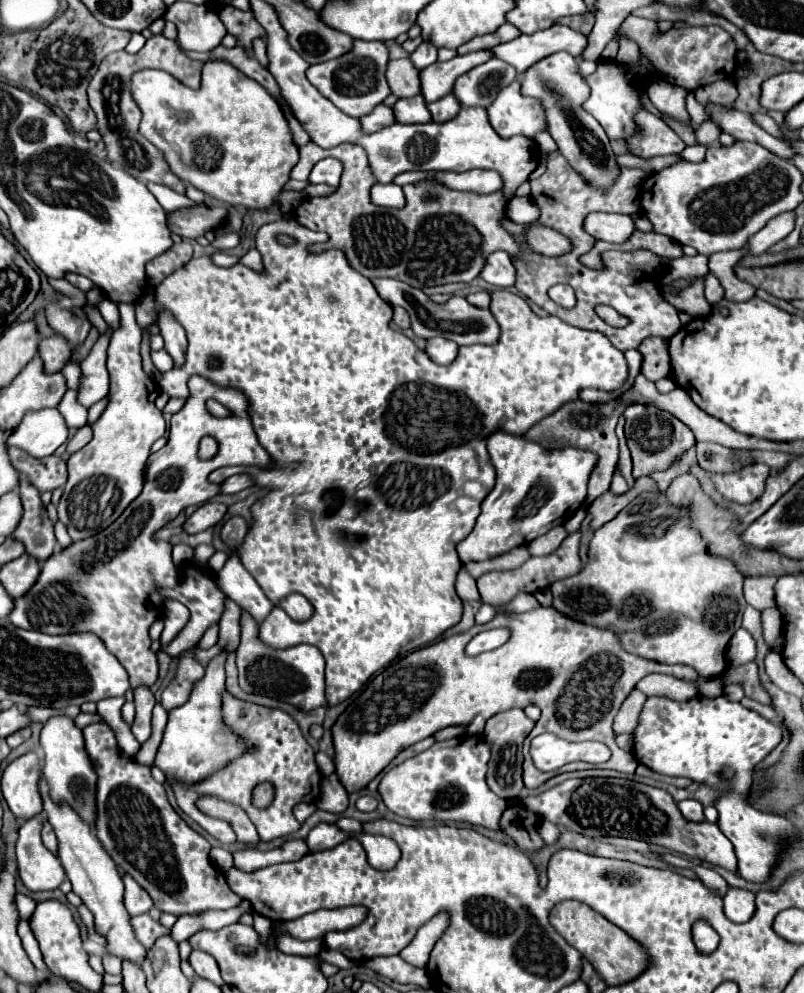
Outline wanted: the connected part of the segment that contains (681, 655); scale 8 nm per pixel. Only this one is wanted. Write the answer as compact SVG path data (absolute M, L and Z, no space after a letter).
M638 494L616 518L594 532L582 570L550 586L554 610L576 622L614 632L624 650L636 656L664 664L688 664L706 678L720 676L726 662L724 650L748 606L744 594L740 598L744 576L728 560L708 556L700 534L688 524L686 512L670 506L662 494Z

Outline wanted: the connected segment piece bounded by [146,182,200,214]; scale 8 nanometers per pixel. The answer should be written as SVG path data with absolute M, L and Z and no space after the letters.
M146 184L148 190L154 194L154 198L160 202L160 206L170 214L178 208L192 208L192 206L200 206L198 202L192 202L188 196L176 194L174 190L168 190L166 186L158 186L158 184Z

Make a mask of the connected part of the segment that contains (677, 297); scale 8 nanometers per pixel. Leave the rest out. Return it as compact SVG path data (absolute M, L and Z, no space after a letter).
M698 278L690 288L682 290L680 294L670 294L666 286L662 288L662 292L664 292L664 298L674 304L674 308L690 314L692 318L700 318L700 316L706 316L710 312L710 304L702 296L702 292L704 292L702 278Z

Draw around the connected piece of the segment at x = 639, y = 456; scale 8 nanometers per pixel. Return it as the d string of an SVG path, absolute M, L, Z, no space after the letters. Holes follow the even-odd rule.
M632 404L632 406L626 408L624 418L626 418L628 448L630 448L632 462L634 462L634 466L632 466L632 476L634 478L648 476L648 474L652 474L656 470L666 470L684 450L688 450L690 446L696 444L696 438L694 438L692 430L684 422L680 422L672 414L668 414L668 418L664 418L664 414L654 406ZM664 420L668 420L668 436L662 434Z

